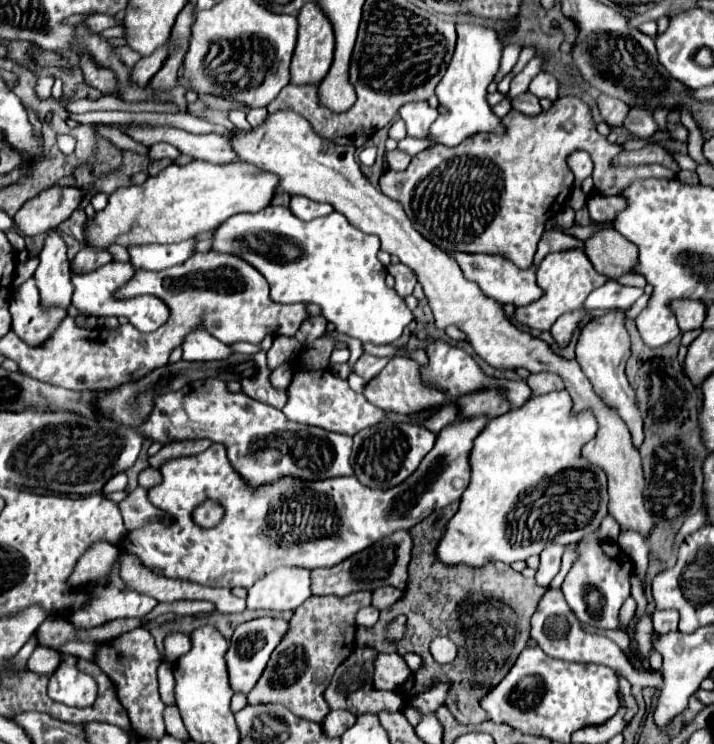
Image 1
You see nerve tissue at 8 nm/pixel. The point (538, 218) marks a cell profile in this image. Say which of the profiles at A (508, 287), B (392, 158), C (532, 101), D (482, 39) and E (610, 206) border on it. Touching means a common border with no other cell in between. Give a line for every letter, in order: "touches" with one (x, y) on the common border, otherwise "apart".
A: touches (493, 253)
B: touches (400, 169)
C: touches (526, 114)
D: touches (471, 135)
E: touches (606, 194)

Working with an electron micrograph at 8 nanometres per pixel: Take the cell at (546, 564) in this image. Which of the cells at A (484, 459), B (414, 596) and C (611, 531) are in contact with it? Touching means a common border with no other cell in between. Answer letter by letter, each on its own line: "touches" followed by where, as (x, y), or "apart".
A: touches (551, 545)
B: touches (539, 585)
C: apart

